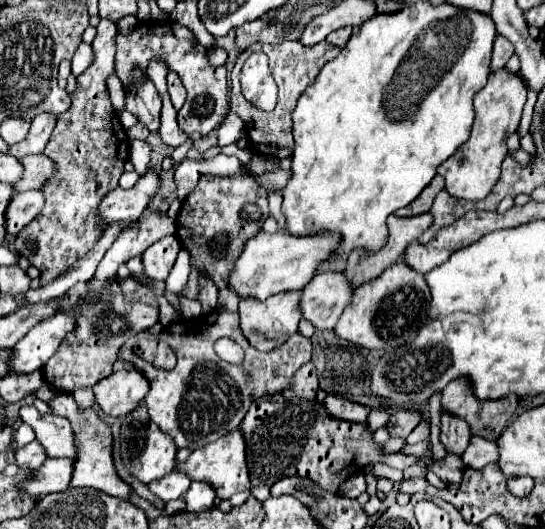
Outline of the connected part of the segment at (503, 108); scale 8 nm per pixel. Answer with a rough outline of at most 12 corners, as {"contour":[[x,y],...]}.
{"contour":[[506,70],[474,96],[470,140],[438,174],[482,200],[500,178],[526,86]]}

